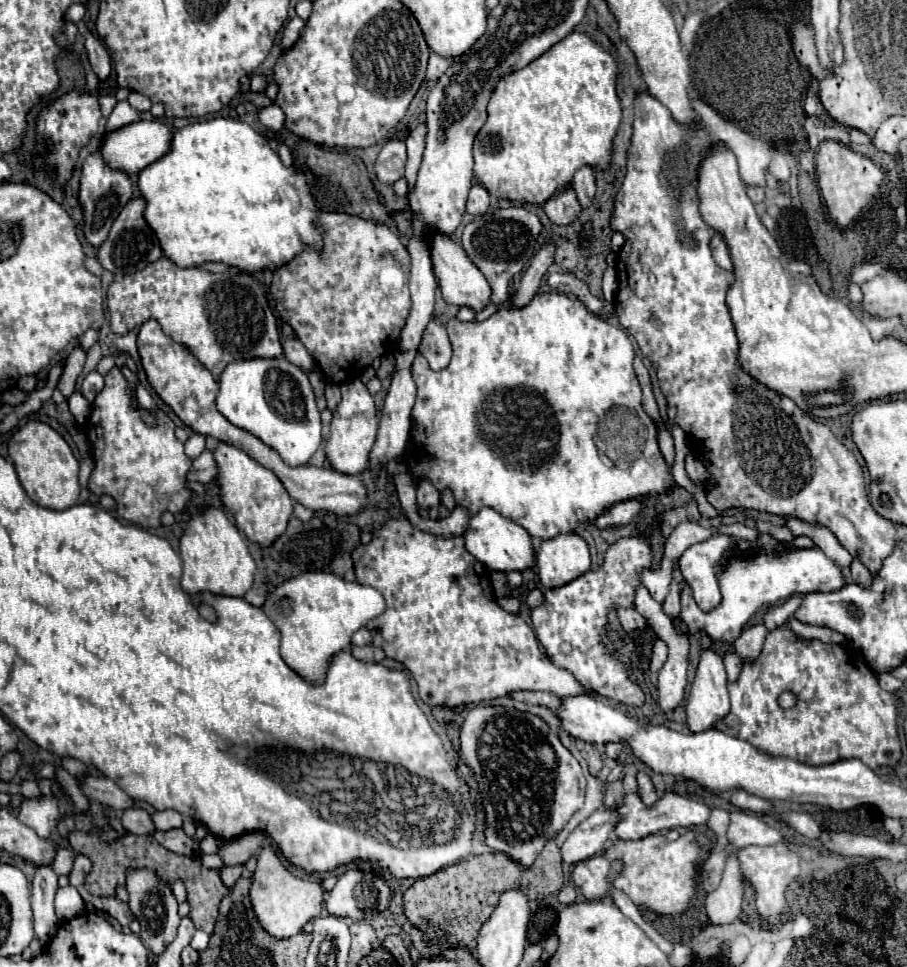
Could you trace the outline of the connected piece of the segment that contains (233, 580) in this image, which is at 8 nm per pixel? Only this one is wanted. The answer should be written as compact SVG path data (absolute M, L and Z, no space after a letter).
M208 508L202 516L196 516L188 522L188 528L180 540L180 556L184 564L180 586L188 596L196 596L198 592L212 592L216 596L240 598L252 586L256 564L238 530L218 508Z

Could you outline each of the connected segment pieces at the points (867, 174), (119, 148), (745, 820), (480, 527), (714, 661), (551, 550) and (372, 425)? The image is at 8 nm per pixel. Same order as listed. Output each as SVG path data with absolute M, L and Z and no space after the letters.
M824 140L818 148L816 156L816 172L818 172L818 186L822 198L828 206L830 218L840 226L846 228L854 220L854 216L866 208L874 196L880 192L880 184L884 180L884 170L874 164L870 158L846 148L840 142Z
M134 122L134 124L126 124L118 130L108 132L102 138L102 146L100 146L100 156L104 160L106 166L110 166L112 170L124 172L124 174L138 174L140 170L144 170L146 166L150 166L152 162L156 162L158 158L162 158L168 150L170 150L170 140L172 140L172 128L160 122Z
M732 812L728 828L728 840L734 850L742 850L746 846L774 846L782 842L778 832L766 826L760 818L748 816L744 812Z
M482 508L470 516L464 532L464 548L488 570L526 570L534 564L534 550L528 532L492 508Z
M704 650L692 692L686 704L688 726L692 732L704 732L716 728L720 720L730 712L728 682L722 658L712 650Z
M576 532L544 540L536 552L538 576L544 588L558 588L590 570L588 544Z
M360 380L344 382L340 388L342 388L342 402L338 404L334 418L330 422L330 440L326 442L324 450L326 450L328 462L336 472L354 476L364 472L370 462L370 450L376 442L376 430L378 430L376 406L374 406L372 394Z

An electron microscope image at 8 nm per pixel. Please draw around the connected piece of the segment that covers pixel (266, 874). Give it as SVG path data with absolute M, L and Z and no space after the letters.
M264 846L262 852L258 854L258 868L252 878L252 888L250 888L250 898L254 912L260 920L260 924L278 938L288 938L298 934L304 924L320 914L324 908L324 888L320 882L310 882L304 878L294 876L284 868L272 846Z

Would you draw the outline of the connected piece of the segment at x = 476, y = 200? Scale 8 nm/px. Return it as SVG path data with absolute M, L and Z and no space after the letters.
M474 184L472 190L470 190L470 194L468 194L466 212L474 214L474 216L476 214L484 214L488 210L488 200L490 200L490 196L488 196L486 188L480 186L480 184Z

